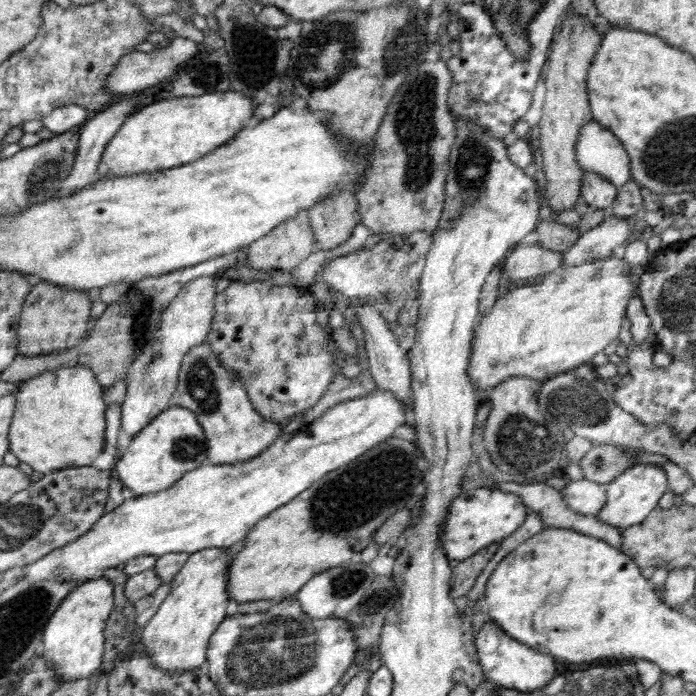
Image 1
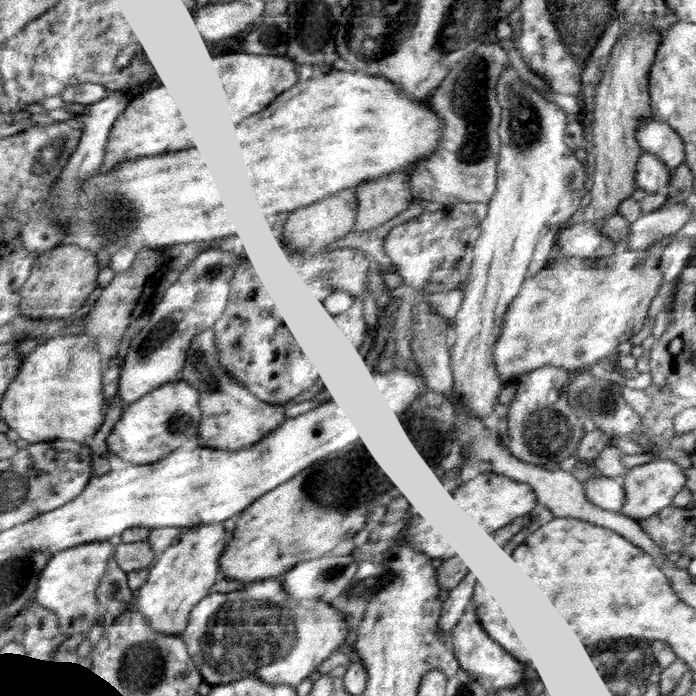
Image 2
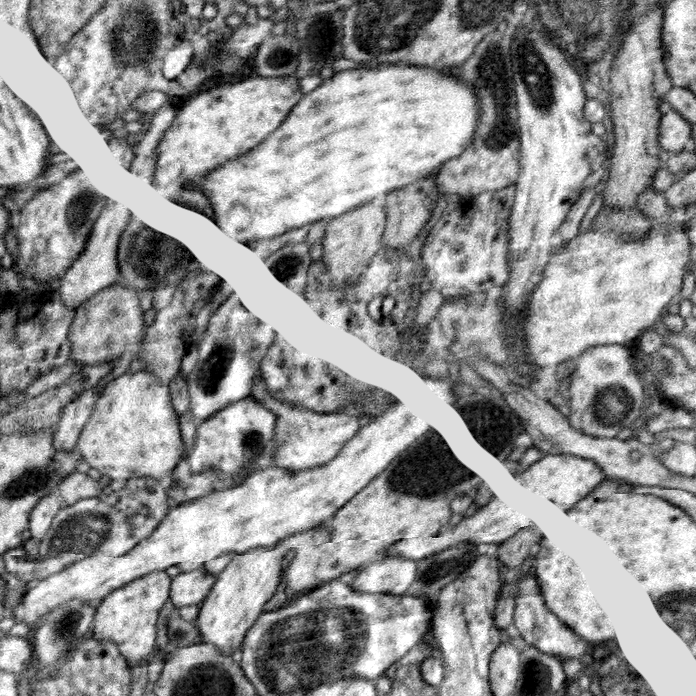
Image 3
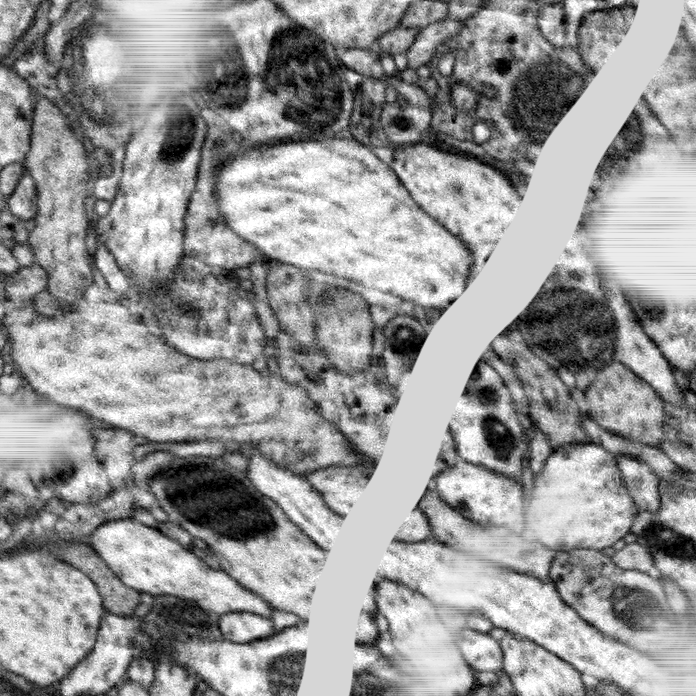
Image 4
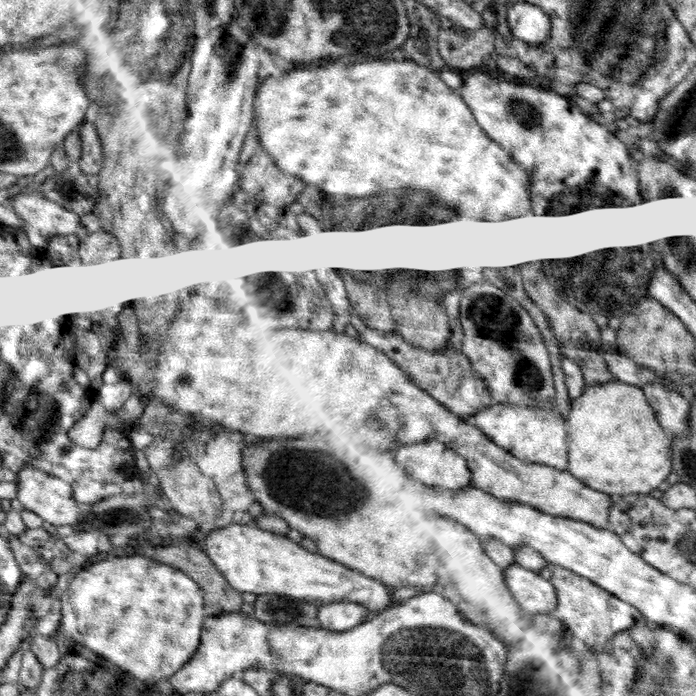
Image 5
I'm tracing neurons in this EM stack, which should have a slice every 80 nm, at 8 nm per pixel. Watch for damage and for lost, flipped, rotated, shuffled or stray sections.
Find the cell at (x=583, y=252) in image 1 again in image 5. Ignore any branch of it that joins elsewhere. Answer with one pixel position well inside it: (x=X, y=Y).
(x=43, y=219)

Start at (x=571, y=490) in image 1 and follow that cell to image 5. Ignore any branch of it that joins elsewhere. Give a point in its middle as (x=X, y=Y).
(x=87, y=543)

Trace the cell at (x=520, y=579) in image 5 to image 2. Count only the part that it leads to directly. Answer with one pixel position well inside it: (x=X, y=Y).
(x=138, y=555)

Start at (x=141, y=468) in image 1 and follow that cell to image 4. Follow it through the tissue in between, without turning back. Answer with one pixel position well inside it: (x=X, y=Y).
(x=491, y=499)

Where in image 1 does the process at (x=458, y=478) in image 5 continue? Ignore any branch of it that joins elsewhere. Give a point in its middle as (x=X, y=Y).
(x=233, y=432)

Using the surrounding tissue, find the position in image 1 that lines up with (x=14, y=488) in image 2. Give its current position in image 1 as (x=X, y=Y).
(x=26, y=523)

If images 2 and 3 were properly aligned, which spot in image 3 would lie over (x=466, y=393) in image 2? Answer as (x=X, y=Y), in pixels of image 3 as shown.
(x=518, y=382)

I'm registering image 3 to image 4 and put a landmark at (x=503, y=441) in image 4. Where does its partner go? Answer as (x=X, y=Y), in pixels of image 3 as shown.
(x=214, y=371)

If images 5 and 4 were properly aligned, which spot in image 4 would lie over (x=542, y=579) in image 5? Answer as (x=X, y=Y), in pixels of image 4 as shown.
(x=486, y=637)

